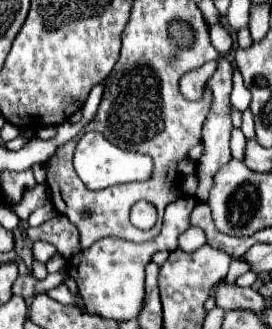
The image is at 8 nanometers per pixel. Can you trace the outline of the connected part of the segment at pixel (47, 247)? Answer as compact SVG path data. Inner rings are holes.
M36 241L32 247L32 257L36 261L42 261L42 263L46 263L52 257L52 253L56 253L56 247L46 243L46 241Z

